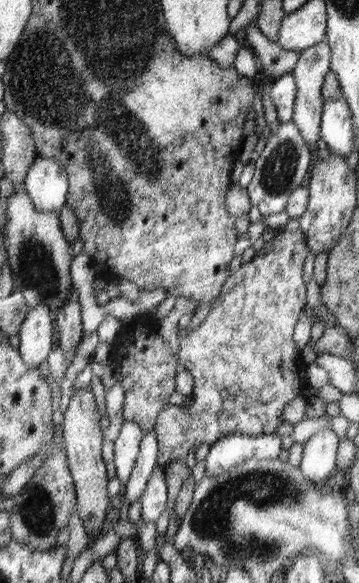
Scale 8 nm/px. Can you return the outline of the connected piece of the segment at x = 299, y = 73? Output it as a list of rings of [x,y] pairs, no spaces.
[[[324,39],[322,42],[318,43],[318,45],[309,47],[308,50],[301,51],[300,57],[291,73],[294,76],[297,87],[294,113],[291,120],[296,124],[304,142],[311,149],[317,149],[316,141],[319,136],[322,107],[324,103],[321,89],[326,73],[331,70],[331,57],[332,48],[330,48],[330,44]]]

